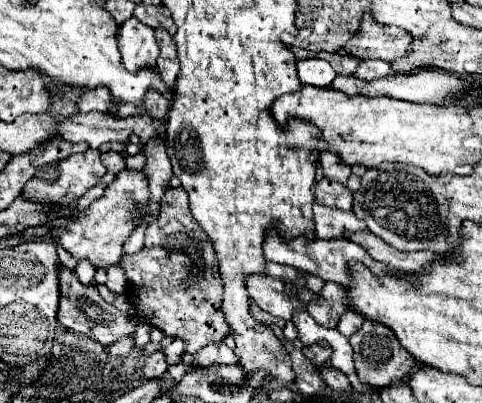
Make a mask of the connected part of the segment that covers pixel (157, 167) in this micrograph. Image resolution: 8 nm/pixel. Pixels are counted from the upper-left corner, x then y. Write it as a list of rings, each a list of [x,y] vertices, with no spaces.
[[[149,140],[143,152],[147,156],[147,164],[145,164],[143,172],[149,180],[149,190],[151,190],[147,214],[153,214],[153,212],[159,212],[159,200],[165,194],[165,190],[169,188],[173,170],[171,170],[169,156],[165,152],[165,144],[161,140]]]

